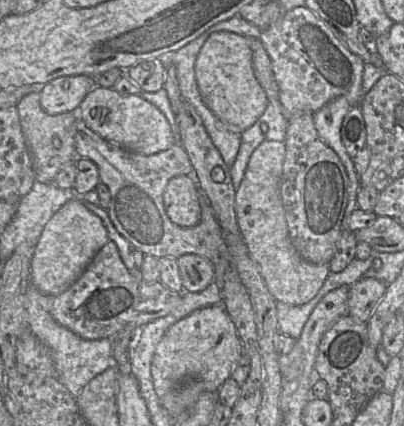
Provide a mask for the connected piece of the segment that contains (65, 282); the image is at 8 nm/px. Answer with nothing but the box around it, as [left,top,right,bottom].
[30,196,109,296]

